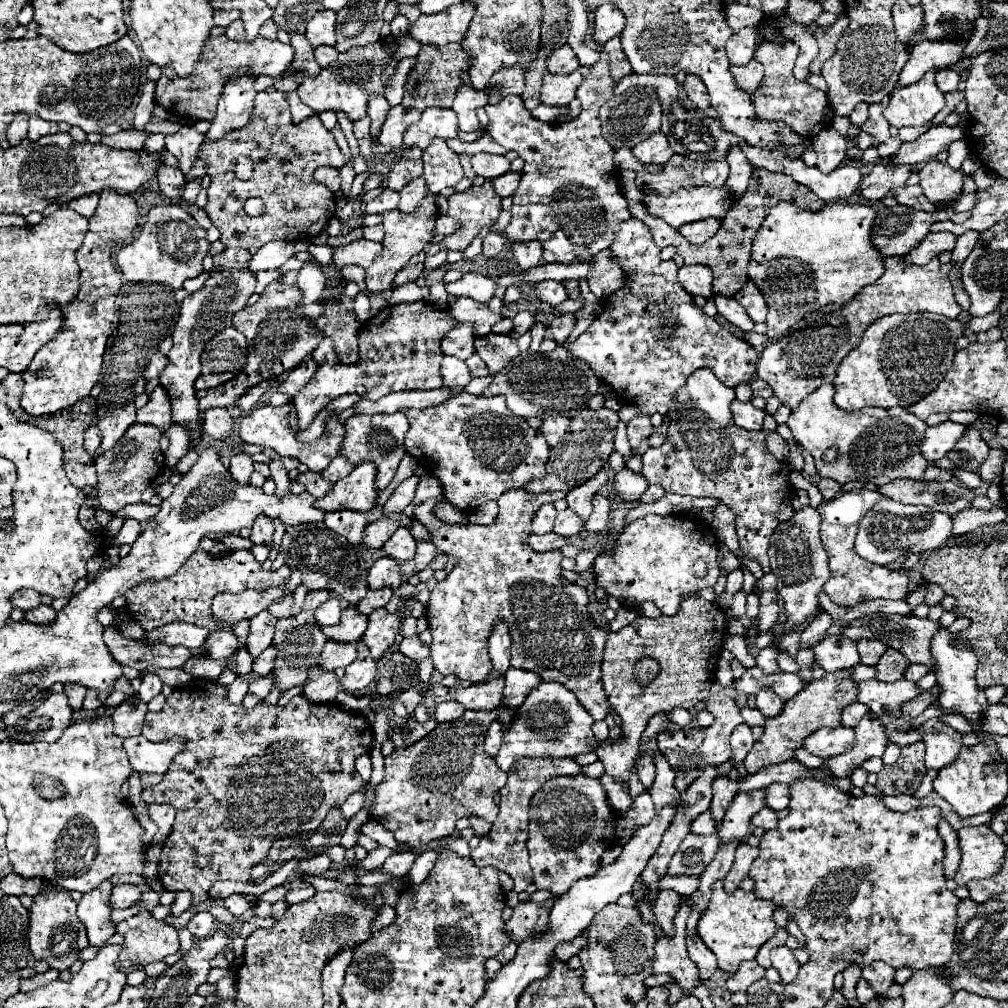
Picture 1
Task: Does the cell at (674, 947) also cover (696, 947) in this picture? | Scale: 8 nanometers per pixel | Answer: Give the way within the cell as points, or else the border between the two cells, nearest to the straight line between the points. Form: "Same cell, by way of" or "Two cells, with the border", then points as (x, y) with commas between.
Two cells, with the border (688, 898), (690, 915), (687, 919), (686, 944), (690, 960), (694, 962), (696, 968), (698, 968), (700, 978), (703, 981)

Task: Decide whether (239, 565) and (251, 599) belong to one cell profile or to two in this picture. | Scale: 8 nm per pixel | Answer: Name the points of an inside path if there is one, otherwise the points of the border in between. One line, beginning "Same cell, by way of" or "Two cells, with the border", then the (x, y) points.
Two cells, with the border (221, 627), (217, 625), (211, 611), (211, 603), (216, 594), (237, 594), (251, 589), (264, 591), (281, 586), (292, 573), (292, 569)

